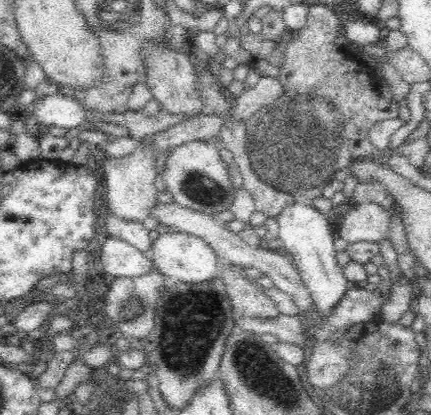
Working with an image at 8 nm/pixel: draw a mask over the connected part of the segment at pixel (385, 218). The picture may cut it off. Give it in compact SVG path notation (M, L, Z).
M360 204L344 216L338 236L346 238L350 244L364 240L380 248L384 240L390 240L390 220L392 212L382 210L378 204Z

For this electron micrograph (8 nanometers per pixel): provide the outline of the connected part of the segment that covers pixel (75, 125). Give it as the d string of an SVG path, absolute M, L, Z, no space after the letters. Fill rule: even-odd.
M54 94L42 98L36 106L32 106L32 112L36 114L38 122L48 130L50 126L66 128L70 134L74 134L84 122L84 106L70 96Z

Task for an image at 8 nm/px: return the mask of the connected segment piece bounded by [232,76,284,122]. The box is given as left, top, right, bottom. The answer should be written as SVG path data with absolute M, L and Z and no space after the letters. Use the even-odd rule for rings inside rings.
M260 78L260 82L246 90L236 102L234 102L234 108L232 108L232 114L236 120L246 120L250 114L254 114L258 108L266 106L266 104L272 104L276 102L280 96L284 94L282 90L282 84L278 84L276 80L272 78Z

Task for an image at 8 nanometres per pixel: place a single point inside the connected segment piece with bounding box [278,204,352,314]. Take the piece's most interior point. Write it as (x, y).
(305, 233)

